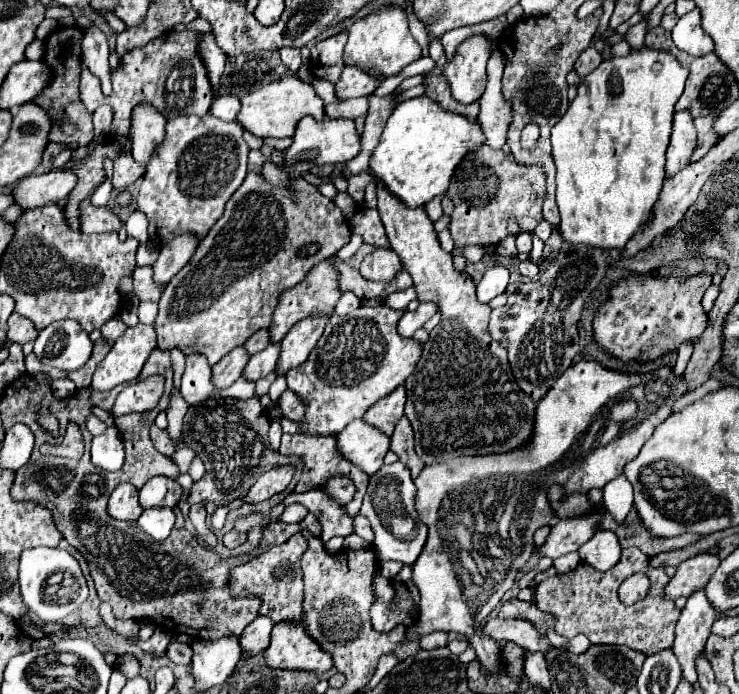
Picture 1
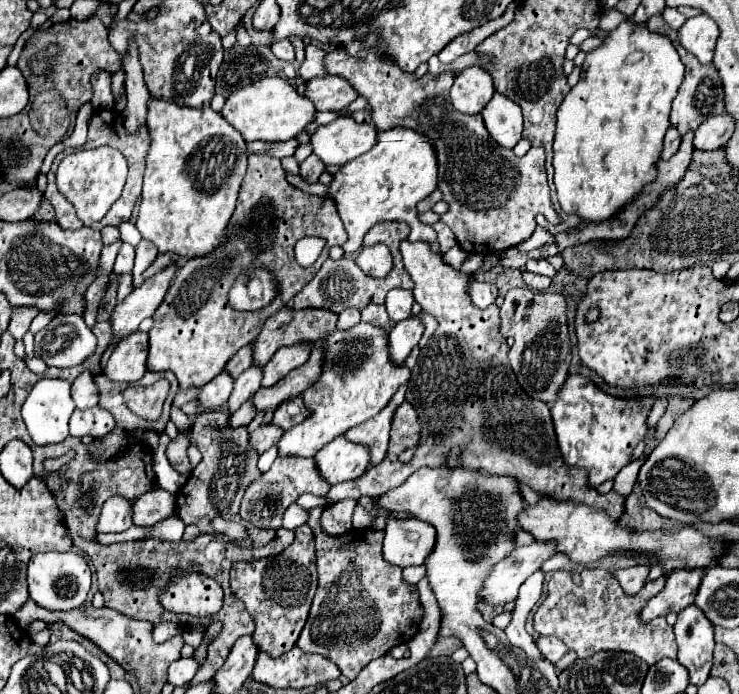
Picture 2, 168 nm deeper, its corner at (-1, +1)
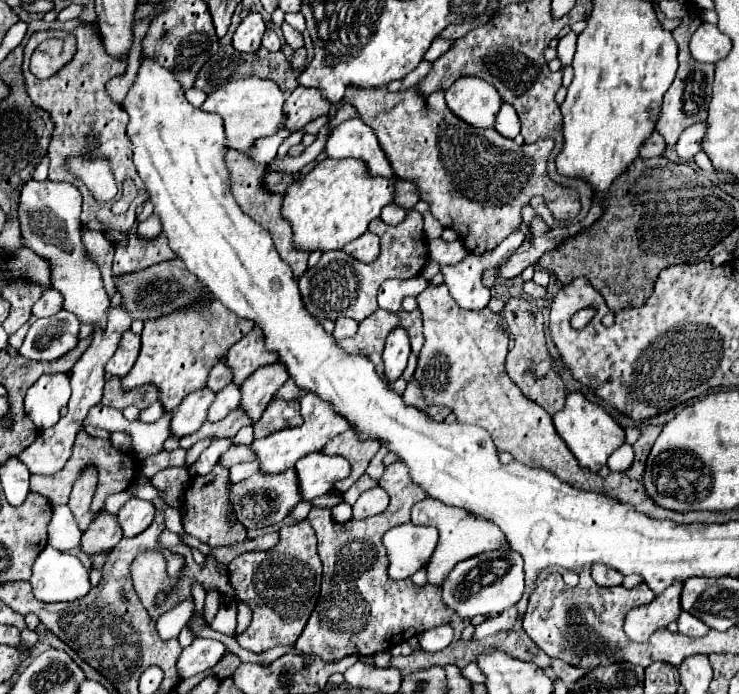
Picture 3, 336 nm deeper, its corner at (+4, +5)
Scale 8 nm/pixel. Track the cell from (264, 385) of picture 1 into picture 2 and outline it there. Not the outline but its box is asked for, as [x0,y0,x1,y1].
[229,399,255,427]

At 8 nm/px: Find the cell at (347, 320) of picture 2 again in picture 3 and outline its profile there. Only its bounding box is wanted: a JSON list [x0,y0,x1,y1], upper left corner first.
[334,319,358,341]

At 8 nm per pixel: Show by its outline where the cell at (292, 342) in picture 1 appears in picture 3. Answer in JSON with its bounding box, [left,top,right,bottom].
[238,363,288,423]

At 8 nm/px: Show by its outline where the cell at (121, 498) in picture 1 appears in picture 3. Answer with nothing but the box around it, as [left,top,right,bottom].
[80,513,122,557]

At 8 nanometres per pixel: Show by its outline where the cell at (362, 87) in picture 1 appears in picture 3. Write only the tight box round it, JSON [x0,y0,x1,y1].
[284,87,330,131]

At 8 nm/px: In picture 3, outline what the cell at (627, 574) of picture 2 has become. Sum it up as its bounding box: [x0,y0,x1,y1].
[592,565,622,587]

